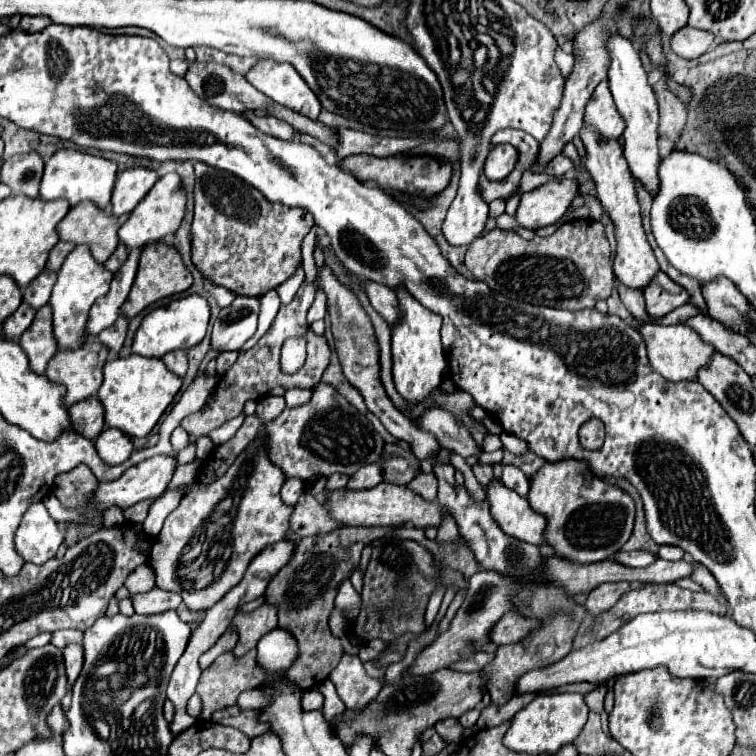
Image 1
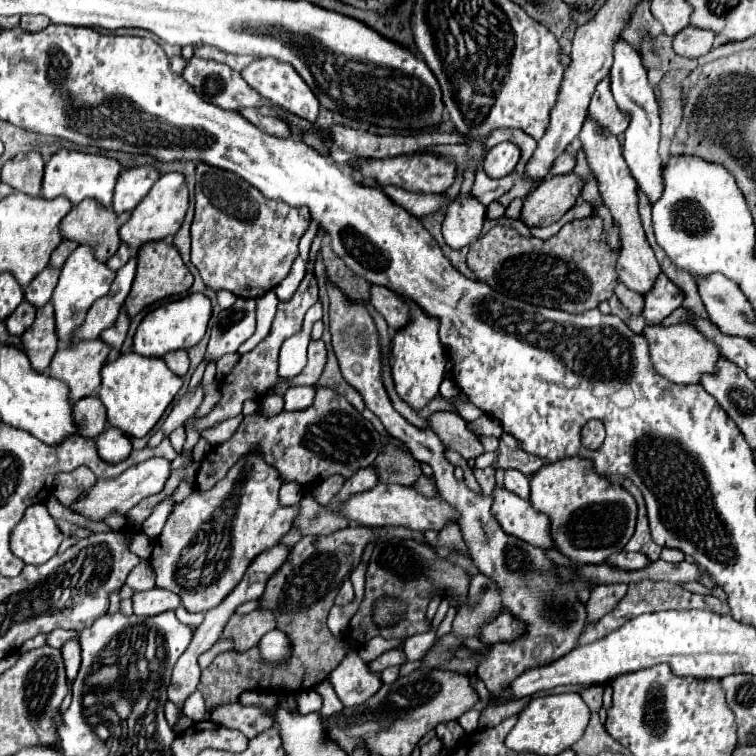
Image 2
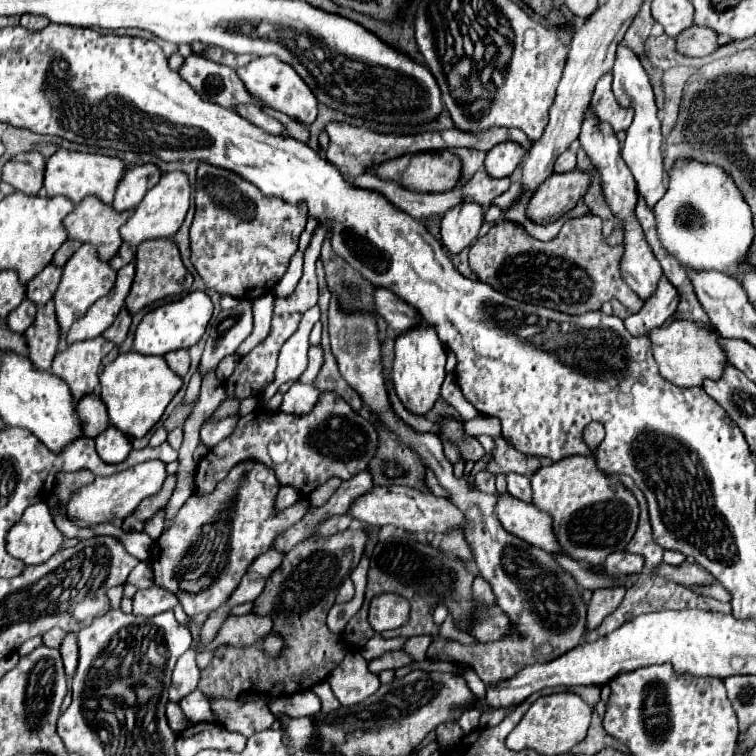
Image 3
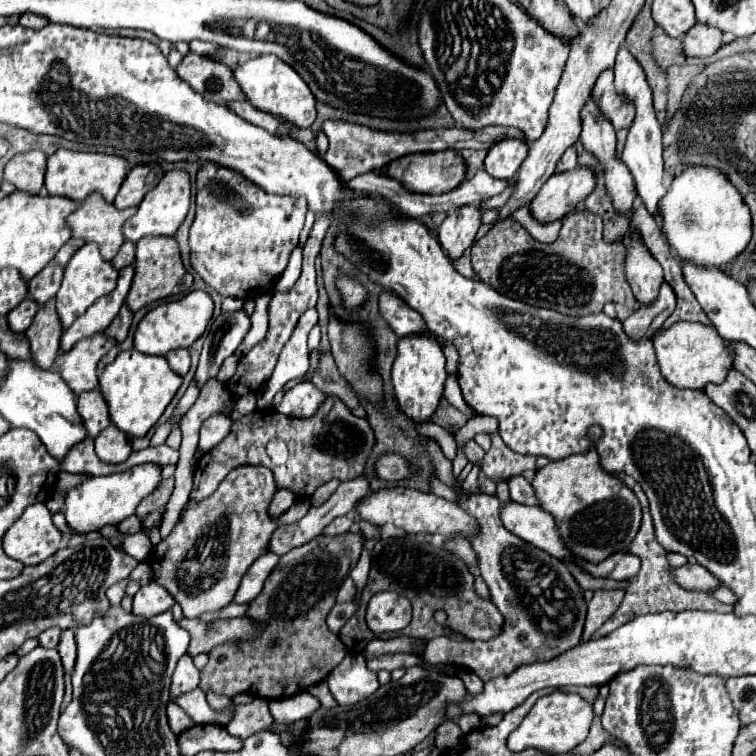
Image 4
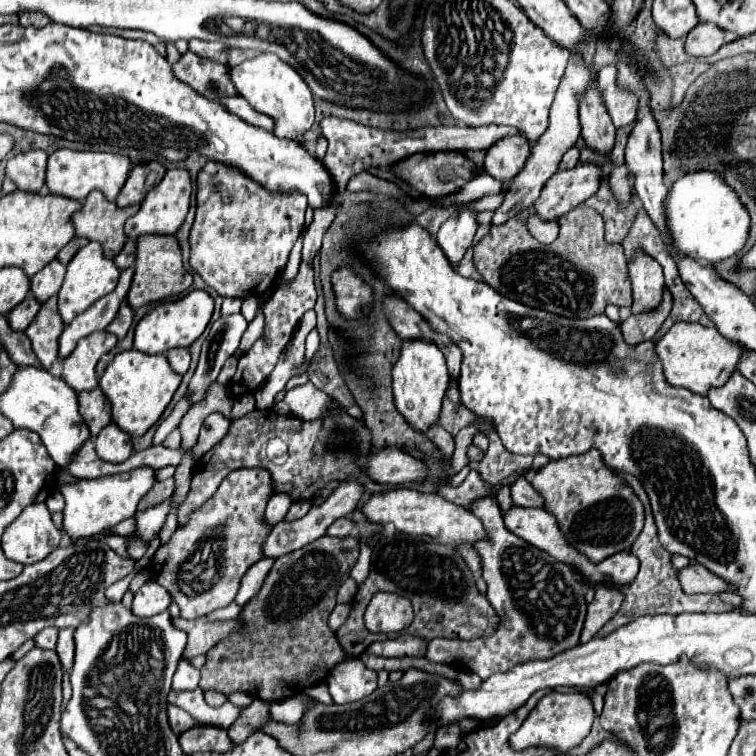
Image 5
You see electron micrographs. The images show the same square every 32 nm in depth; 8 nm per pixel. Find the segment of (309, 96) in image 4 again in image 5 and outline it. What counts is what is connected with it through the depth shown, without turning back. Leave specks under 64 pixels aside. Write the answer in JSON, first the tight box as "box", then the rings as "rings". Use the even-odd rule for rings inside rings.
{"box":[230,54,314,142],"rings":[[[258,54],[256,58],[230,68],[230,76],[238,94],[242,94],[254,110],[274,118],[274,134],[278,138],[302,142],[302,134],[314,124],[314,98],[292,66],[282,62],[276,54]]]}

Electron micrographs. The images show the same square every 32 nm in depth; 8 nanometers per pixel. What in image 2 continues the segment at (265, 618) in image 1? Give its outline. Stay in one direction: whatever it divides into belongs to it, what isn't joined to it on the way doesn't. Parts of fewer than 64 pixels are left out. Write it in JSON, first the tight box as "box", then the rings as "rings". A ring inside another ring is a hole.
{"box":[222,608,276,652],"rings":[[[258,608],[250,614],[234,614],[226,628],[222,638],[234,638],[234,650],[236,652],[244,652],[254,648],[260,638],[276,628],[276,618],[272,616],[272,610],[264,610]]]}

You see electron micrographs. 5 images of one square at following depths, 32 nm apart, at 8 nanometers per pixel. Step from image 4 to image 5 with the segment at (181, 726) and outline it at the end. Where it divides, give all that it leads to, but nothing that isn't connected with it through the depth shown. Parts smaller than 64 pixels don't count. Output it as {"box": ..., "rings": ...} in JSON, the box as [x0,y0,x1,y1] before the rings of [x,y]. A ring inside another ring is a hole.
{"box":[168,704,196,734],"rings":[[[168,704],[168,720],[170,720],[174,734],[182,734],[184,730],[196,726],[196,720],[188,712],[184,712],[182,708],[178,708],[174,704]]]}

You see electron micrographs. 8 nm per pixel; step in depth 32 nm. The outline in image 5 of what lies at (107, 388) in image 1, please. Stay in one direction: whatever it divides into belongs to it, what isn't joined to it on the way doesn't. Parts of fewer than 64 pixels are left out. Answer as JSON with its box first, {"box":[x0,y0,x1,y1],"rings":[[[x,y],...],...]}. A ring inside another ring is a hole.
{"box":[100,350,182,436],"rings":[[[126,350],[116,354],[116,358],[106,366],[100,378],[100,388],[112,404],[112,422],[130,436],[144,436],[160,420],[180,382],[182,376],[170,368],[164,354],[150,356],[138,350]]]}

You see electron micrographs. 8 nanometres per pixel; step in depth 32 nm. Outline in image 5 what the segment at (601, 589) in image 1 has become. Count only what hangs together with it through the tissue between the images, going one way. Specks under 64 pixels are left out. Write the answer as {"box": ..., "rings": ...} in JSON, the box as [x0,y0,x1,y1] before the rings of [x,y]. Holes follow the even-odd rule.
{"box":[580,588,624,642],"rings":[[[598,588],[594,600],[588,604],[588,614],[586,614],[586,622],[584,622],[580,642],[592,640],[596,636],[596,632],[616,614],[622,600],[624,600],[624,594],[620,590]]]}

